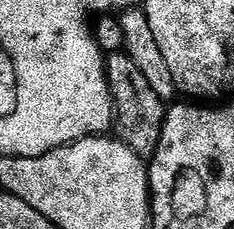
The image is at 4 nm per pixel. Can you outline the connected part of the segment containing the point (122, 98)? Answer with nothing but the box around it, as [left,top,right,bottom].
[107,55,166,157]

